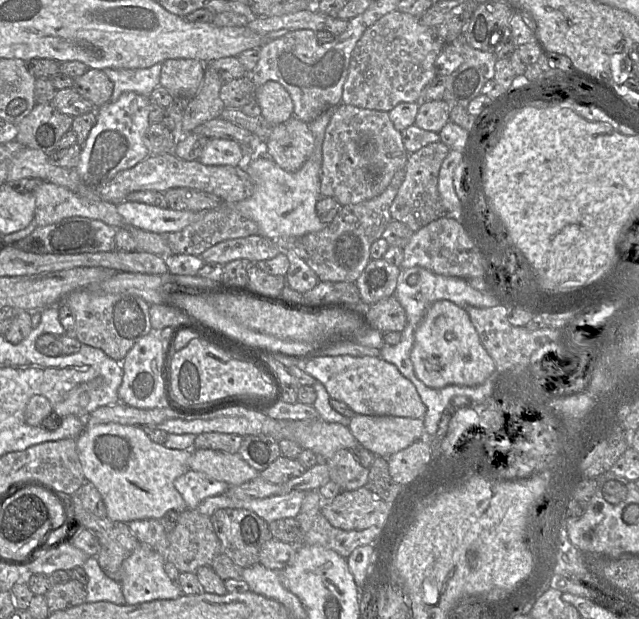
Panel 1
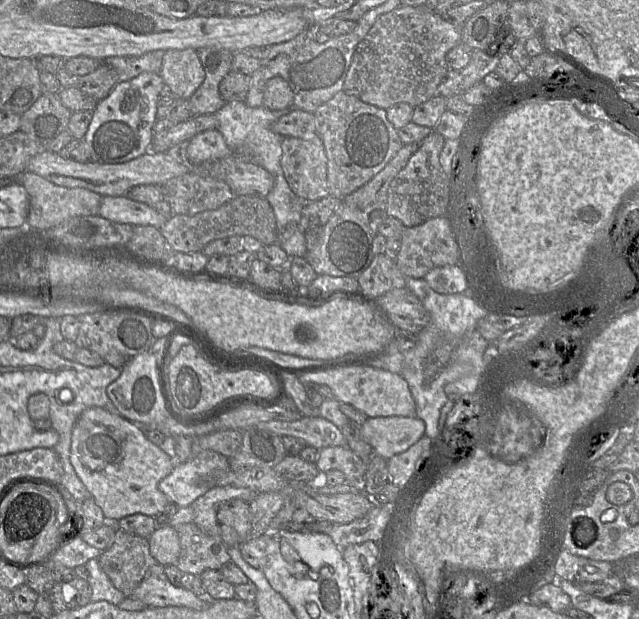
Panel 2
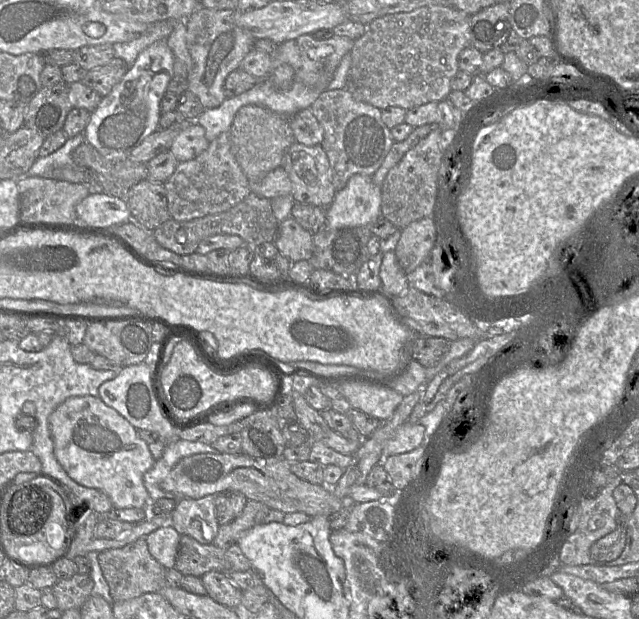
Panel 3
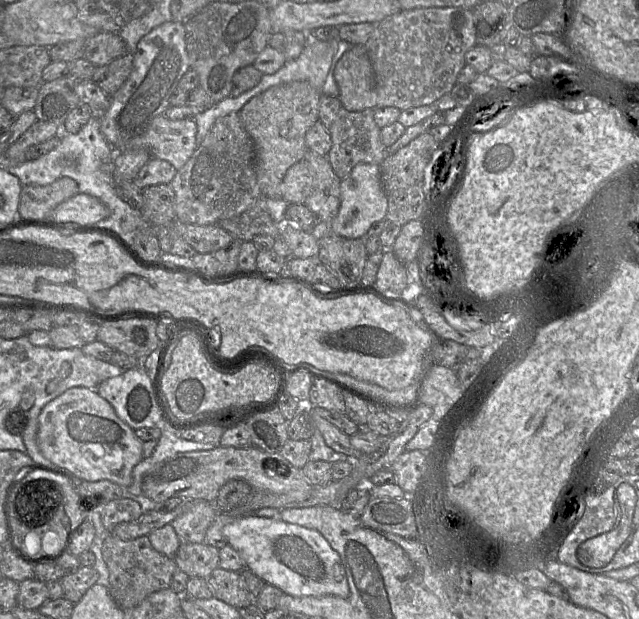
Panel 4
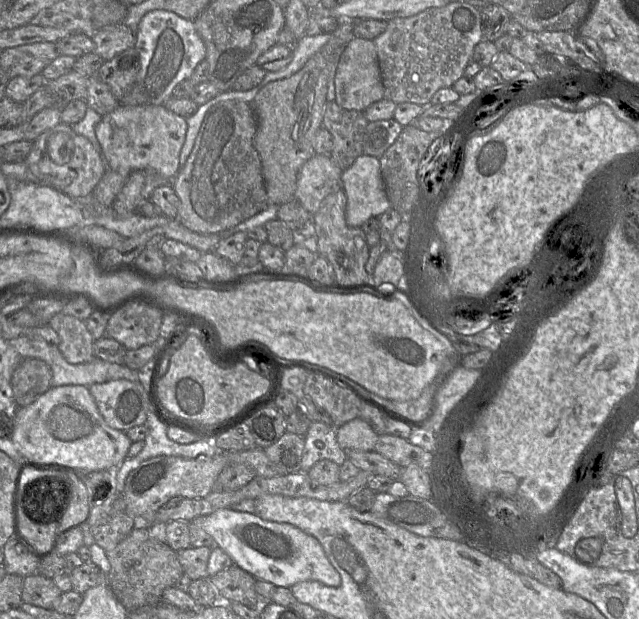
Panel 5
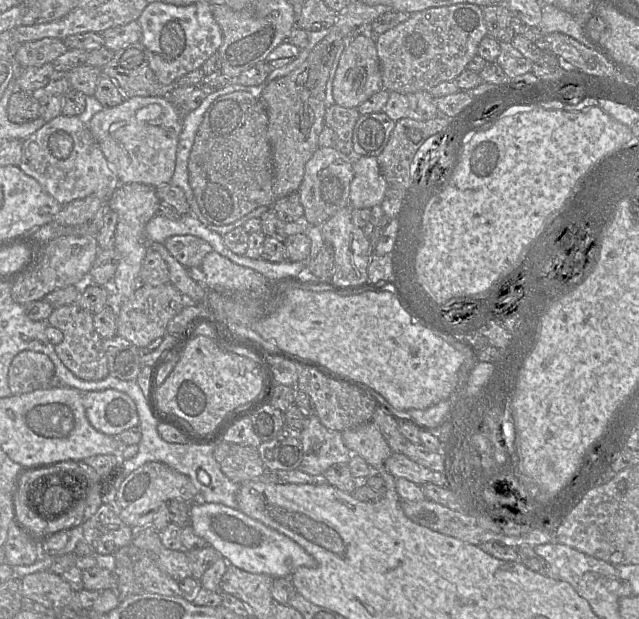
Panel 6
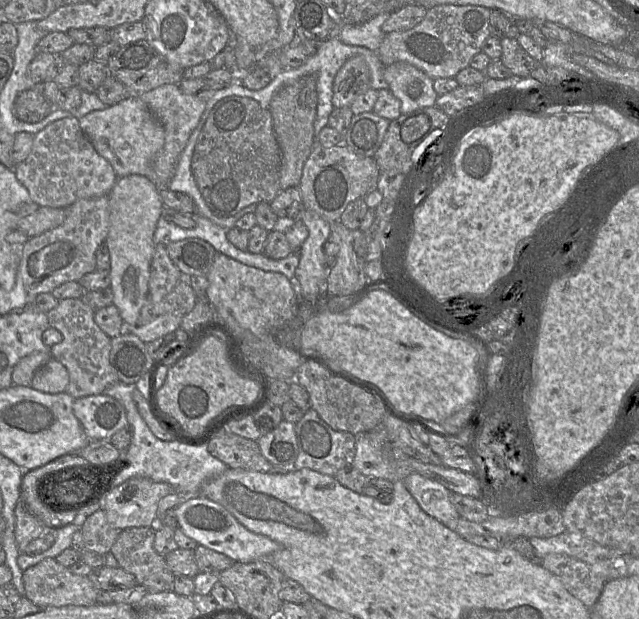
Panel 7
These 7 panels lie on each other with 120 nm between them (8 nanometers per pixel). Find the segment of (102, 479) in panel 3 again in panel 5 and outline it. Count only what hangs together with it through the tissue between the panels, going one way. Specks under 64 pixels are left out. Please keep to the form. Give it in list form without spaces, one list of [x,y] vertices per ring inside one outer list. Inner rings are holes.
[[[82,385],[52,387],[32,404],[18,407],[10,439],[27,461],[63,466],[80,473],[118,468],[132,444],[125,432],[111,428],[105,422],[88,387]]]

